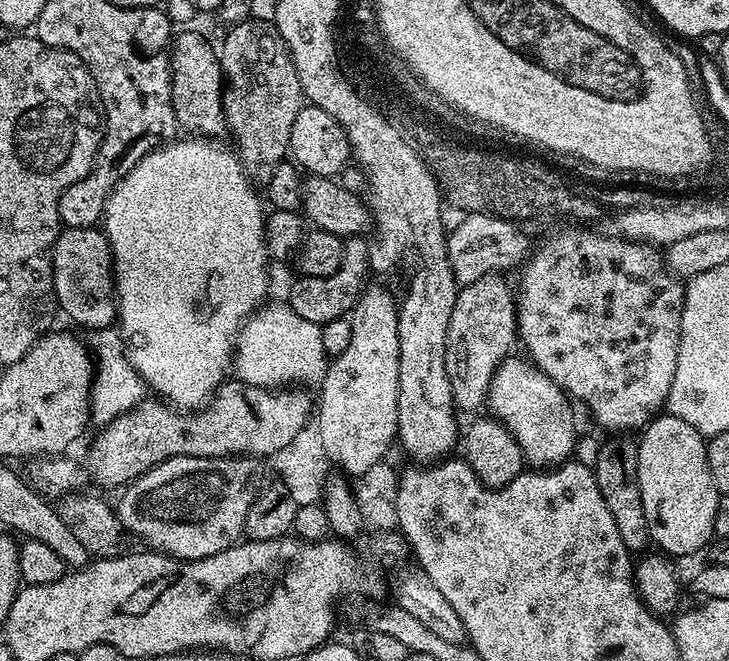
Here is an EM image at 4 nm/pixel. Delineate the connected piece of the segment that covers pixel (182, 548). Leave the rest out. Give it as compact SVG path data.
M245 455L218 458L175 456L137 476L119 493L120 501L114 504L116 516L129 537L145 540L149 549L163 552L165 556L174 556L177 560L201 560L213 556L231 548L244 536L246 514L261 483L260 468L255 463L253 457Z

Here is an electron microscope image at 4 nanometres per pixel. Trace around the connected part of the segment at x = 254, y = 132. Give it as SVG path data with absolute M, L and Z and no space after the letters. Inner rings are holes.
M249 18L241 24L227 29L224 41L218 44L220 71L224 73L224 122L230 129L230 136L236 139L235 151L240 157L240 165L253 185L267 185L270 174L278 165L285 163L290 152L290 130L294 130L294 118L298 118L305 103L304 91L298 82L294 62L288 47L282 42L275 23Z

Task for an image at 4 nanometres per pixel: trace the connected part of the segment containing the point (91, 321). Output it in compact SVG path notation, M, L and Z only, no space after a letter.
M99 227L64 228L61 231L55 246L52 247L52 281L59 311L65 312L74 323L81 324L84 330L106 328L117 319L112 248L108 244L107 236Z

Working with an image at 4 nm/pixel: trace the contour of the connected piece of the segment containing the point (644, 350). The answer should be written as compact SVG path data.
M568 228L553 240L537 243L520 274L520 292L518 288L515 297L516 326L532 363L573 401L586 404L593 418L609 428L609 433L628 434L631 428L643 429L667 405L680 345L685 285L668 271L663 255L653 245L638 240Z

